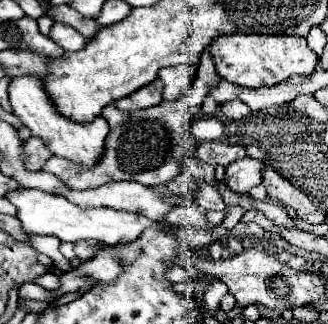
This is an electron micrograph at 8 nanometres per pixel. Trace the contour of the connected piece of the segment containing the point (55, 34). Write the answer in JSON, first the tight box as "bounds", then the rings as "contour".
{"bounds":[49,22,85,52],"contour":[[[61,22],[51,26],[49,38],[67,52],[75,52],[75,50],[81,50],[85,46],[85,38],[77,30],[73,30],[71,26],[65,26]]]}

